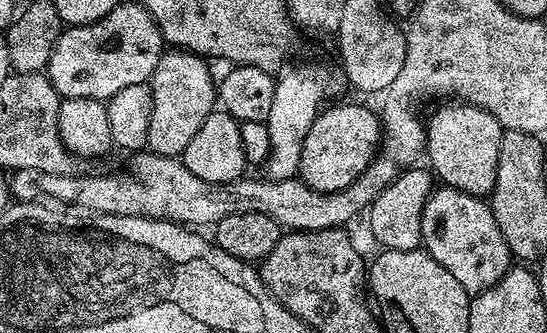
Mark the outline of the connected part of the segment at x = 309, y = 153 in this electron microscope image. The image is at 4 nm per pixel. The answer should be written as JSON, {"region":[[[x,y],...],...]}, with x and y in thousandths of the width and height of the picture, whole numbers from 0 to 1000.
{"region":[[[644,306],[631,318],[607,318],[601,330],[600,321],[587,327],[552,432],[547,532],[567,571],[618,577],[647,553],[647,541],[669,517],[697,435],[698,369],[686,327],[671,330]]]}

